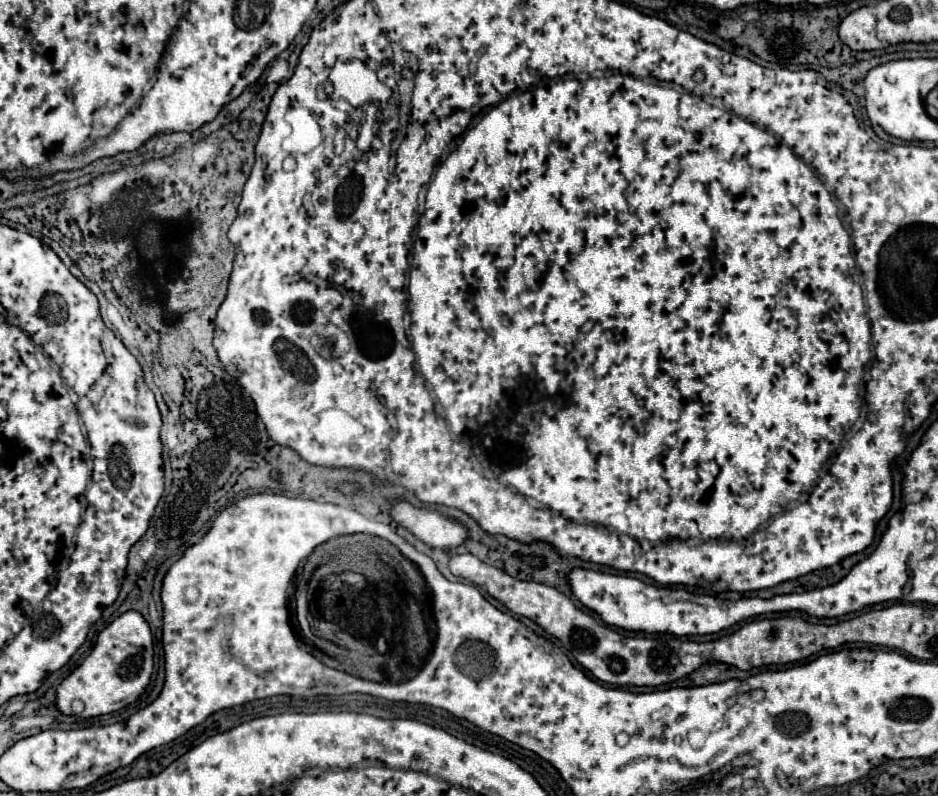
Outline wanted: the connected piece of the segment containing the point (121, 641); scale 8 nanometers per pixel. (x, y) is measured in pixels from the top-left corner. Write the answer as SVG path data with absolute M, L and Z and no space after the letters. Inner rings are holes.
M127 611L107 625L93 647L91 655L79 665L59 687L57 707L65 715L97 717L113 713L133 703L149 685L153 673L153 639L145 617L139 611ZM81 701L85 707L81 713L73 711L73 703Z

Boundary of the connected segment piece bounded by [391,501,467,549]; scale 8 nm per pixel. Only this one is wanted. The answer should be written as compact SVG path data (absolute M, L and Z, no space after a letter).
M397 503L391 511L395 523L407 527L423 543L439 549L457 547L467 539L467 529L451 519L441 517L435 511L417 509L411 503Z

